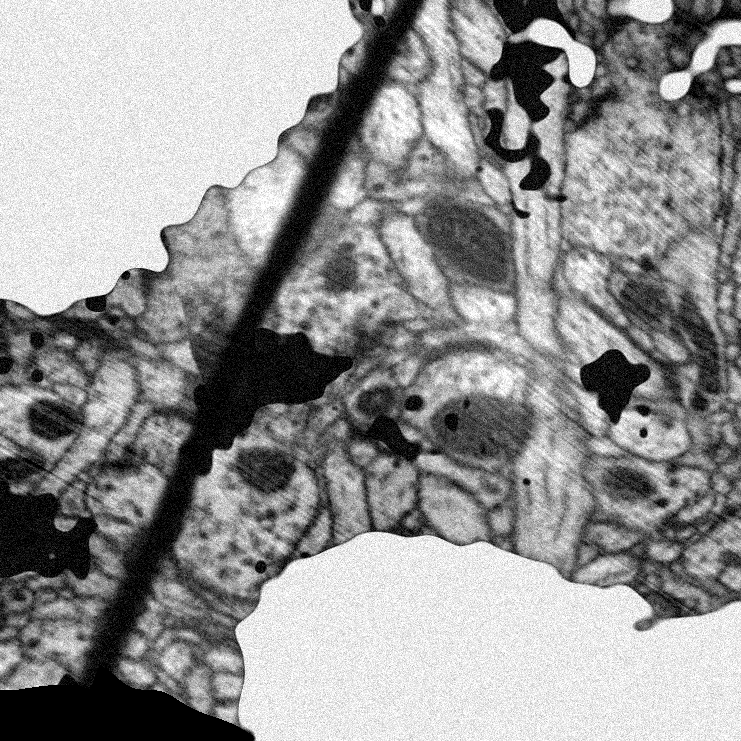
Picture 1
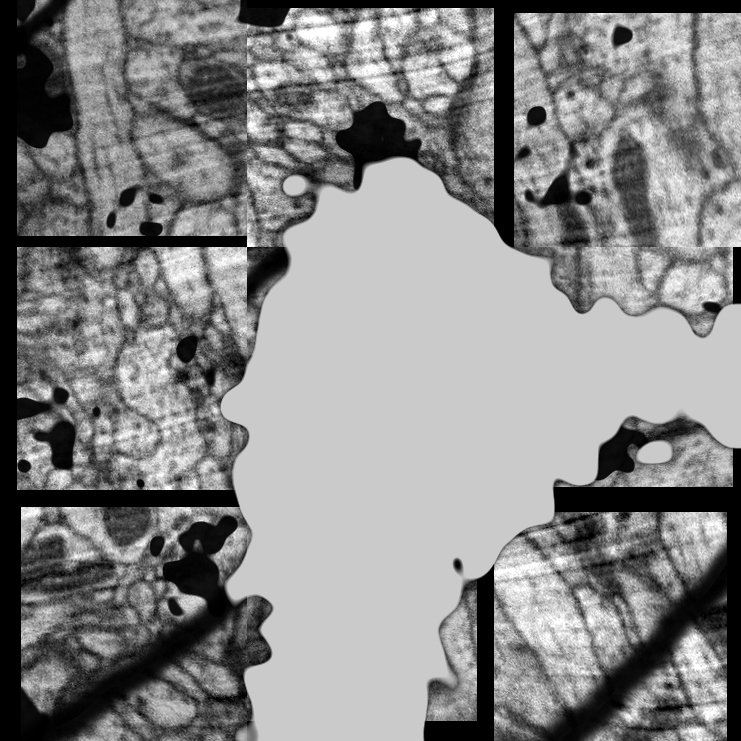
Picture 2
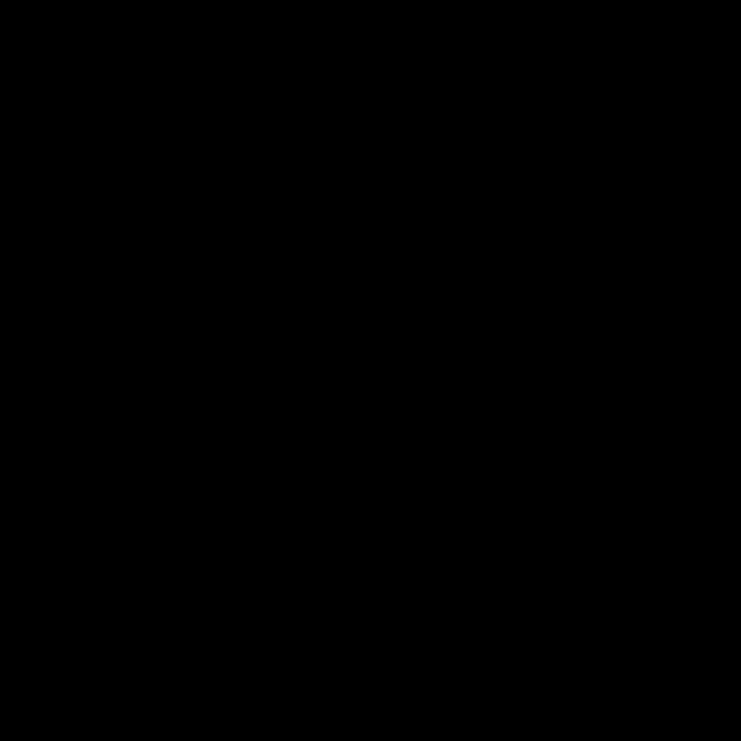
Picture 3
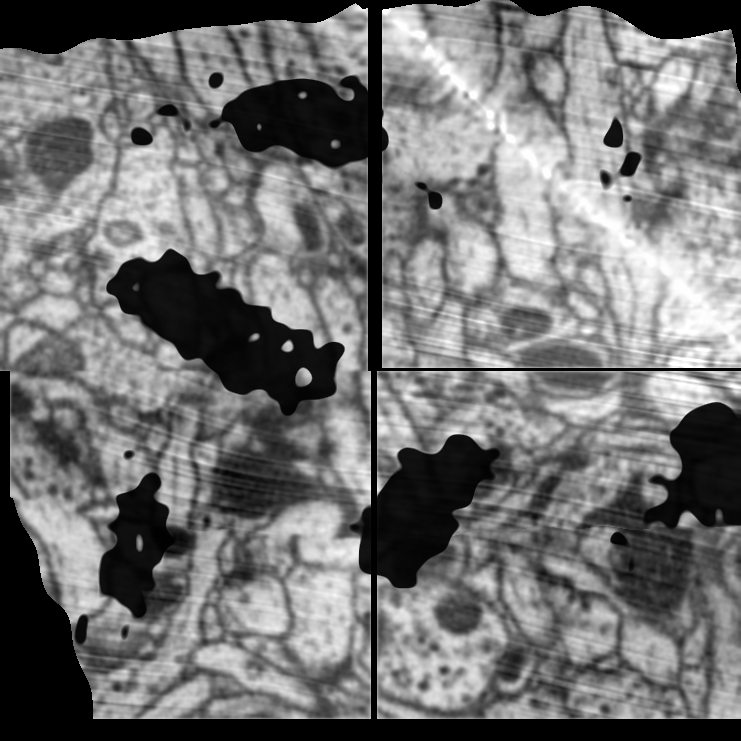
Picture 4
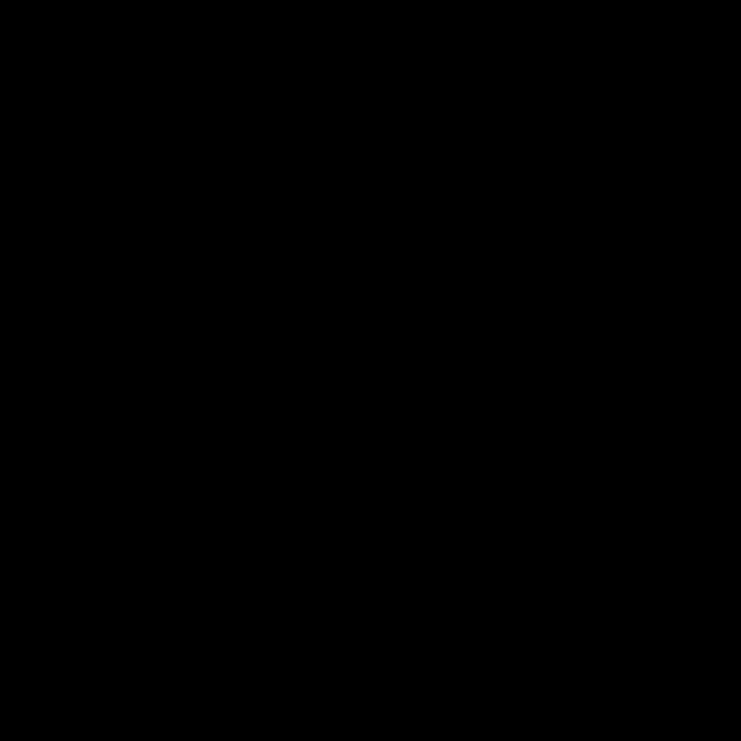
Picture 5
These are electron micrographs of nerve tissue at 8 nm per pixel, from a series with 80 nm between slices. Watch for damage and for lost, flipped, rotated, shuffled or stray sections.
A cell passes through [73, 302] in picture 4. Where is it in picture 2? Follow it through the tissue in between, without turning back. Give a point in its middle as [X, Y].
[313, 63]

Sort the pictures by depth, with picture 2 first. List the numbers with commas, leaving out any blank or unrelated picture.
2, 1, 4

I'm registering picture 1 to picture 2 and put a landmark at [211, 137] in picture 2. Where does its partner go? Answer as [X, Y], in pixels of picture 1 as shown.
[646, 353]

